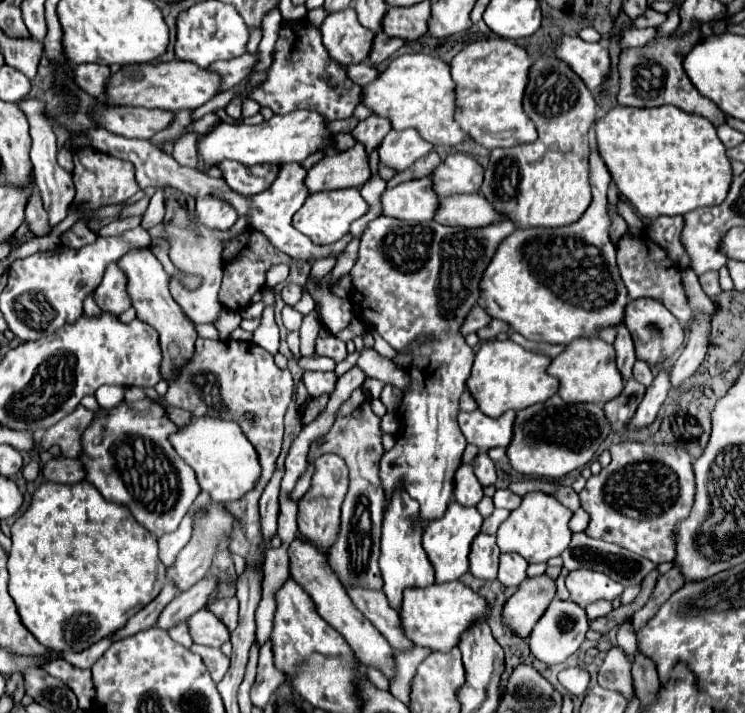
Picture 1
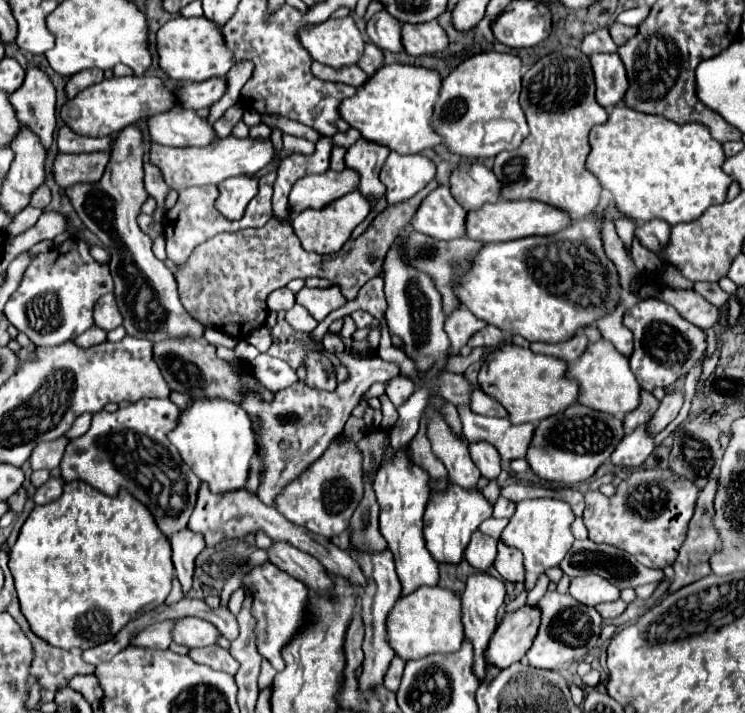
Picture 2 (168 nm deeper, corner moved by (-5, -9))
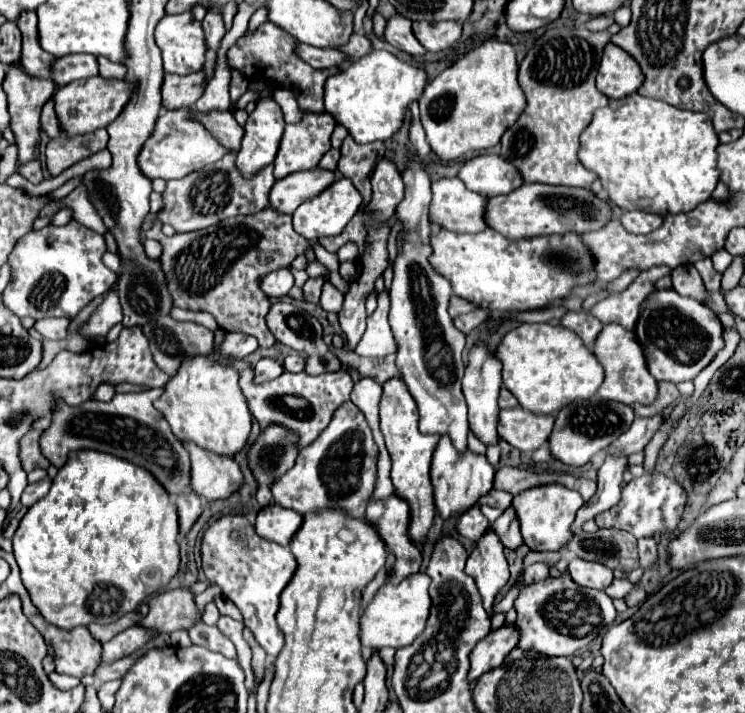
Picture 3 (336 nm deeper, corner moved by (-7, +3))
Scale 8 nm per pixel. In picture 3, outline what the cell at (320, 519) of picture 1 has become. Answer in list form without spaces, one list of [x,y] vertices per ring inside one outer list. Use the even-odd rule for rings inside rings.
[[[343,404],[329,428],[321,436],[303,448],[293,464],[281,478],[271,484],[271,494],[277,506],[291,508],[305,516],[307,512],[321,510],[343,510],[353,518],[363,518],[367,500],[373,492],[373,480],[377,472],[377,446],[363,412],[353,404]]]

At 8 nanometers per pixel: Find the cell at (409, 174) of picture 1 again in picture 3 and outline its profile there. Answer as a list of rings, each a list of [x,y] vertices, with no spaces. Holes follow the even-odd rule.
[[[265,208],[257,214],[251,216],[235,216],[235,218],[227,218],[215,226],[197,230],[197,232],[187,232],[187,234],[175,234],[171,238],[167,238],[161,232],[161,222],[153,222],[153,226],[145,232],[147,238],[155,238],[163,244],[163,254],[161,254],[161,266],[165,268],[165,276],[167,276],[167,284],[169,284],[169,292],[173,296],[173,304],[179,308],[187,308],[187,310],[205,310],[209,314],[215,316],[219,328],[227,330],[227,332],[245,332],[251,334],[259,340],[259,346],[269,348],[275,344],[273,334],[269,332],[269,328],[265,326],[265,316],[269,312],[269,298],[265,296],[265,292],[259,286],[259,280],[263,276],[267,276],[271,270],[279,270],[279,268],[289,268],[289,264],[305,254],[305,250],[313,248],[309,240],[305,240],[303,236],[299,236],[293,230],[289,214],[281,214],[275,208]]]

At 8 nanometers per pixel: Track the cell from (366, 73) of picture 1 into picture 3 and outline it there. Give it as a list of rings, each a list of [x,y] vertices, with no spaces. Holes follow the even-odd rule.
[[[299,44],[297,54],[313,68],[333,68],[341,66],[347,60],[347,54],[335,48],[313,48],[309,44]]]

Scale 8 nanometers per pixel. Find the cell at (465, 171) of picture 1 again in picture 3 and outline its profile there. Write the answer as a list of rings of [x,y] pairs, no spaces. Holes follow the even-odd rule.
[[[481,154],[467,160],[457,176],[469,190],[485,198],[507,194],[523,184],[517,168],[497,154]]]

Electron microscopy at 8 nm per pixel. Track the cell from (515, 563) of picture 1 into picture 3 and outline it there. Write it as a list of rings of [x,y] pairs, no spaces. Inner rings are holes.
[[[507,508],[503,512],[501,518],[497,518],[493,524],[493,532],[499,536],[501,544],[509,550],[517,550],[523,544],[521,532],[519,532],[519,524],[517,524],[517,516],[513,512],[513,508]]]

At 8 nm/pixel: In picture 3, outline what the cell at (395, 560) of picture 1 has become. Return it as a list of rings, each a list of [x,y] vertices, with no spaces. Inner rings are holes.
[[[399,378],[387,380],[381,396],[381,432],[385,438],[387,452],[391,454],[391,482],[395,486],[395,496],[409,504],[409,516],[411,516],[409,538],[421,550],[435,518],[429,468],[431,468],[431,456],[435,452],[439,436],[421,434],[417,428],[417,422],[419,422],[417,404],[413,404],[413,398],[409,396],[405,384],[401,384]]]

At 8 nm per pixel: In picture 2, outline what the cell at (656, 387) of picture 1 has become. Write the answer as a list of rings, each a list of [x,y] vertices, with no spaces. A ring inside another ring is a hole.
[[[639,426],[619,442],[615,452],[611,454],[611,462],[623,468],[637,468],[645,462],[653,448],[653,438],[645,432],[645,426]]]

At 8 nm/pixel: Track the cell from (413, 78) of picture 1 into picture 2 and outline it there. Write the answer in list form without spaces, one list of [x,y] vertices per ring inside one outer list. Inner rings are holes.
[[[385,64],[361,86],[361,90],[357,88],[355,96],[339,104],[339,114],[351,128],[361,132],[361,138],[387,146],[399,154],[417,154],[441,144],[441,138],[431,126],[431,112],[439,88],[441,76],[433,70],[409,64]]]

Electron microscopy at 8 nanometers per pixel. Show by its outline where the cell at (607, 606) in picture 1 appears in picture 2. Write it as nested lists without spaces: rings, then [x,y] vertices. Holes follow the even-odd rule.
[[[615,600],[615,602],[605,602],[605,604],[599,604],[597,606],[597,612],[603,616],[603,618],[617,618],[623,614],[623,610],[627,608],[627,604],[623,600]]]

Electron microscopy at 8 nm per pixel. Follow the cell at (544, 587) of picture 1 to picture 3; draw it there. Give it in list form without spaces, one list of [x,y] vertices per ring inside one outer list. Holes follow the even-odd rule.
[[[505,624],[497,630],[491,630],[485,638],[477,642],[471,652],[471,670],[469,680],[477,680],[481,674],[497,668],[505,656],[517,646],[519,630],[515,624]]]

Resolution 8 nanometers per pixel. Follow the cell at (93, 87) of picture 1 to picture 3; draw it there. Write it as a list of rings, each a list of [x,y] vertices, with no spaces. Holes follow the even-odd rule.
[[[65,56],[65,58],[57,58],[57,64],[53,64],[53,80],[59,86],[65,86],[81,78],[91,78],[97,72],[99,66],[95,56]]]

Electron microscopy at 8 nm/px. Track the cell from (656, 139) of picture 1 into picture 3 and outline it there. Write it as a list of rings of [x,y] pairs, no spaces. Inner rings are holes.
[[[639,94],[625,96],[621,100],[609,100],[609,104],[595,112],[591,124],[581,136],[579,160],[585,168],[593,170],[603,190],[609,194],[611,202],[615,202],[623,210],[643,210],[655,212],[661,216],[691,212],[697,204],[711,198],[717,182],[717,146],[719,136],[713,130],[711,118],[699,112],[679,110],[665,102],[643,98]]]

